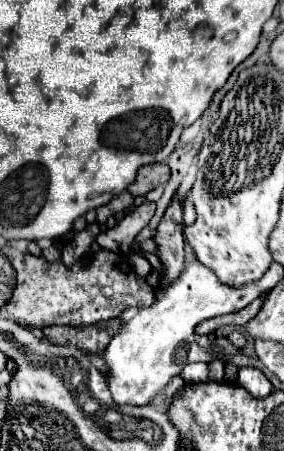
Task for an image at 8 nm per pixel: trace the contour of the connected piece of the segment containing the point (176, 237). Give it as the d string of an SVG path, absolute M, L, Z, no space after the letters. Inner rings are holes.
M172 198L166 214L162 216L156 236L158 256L166 266L166 278L162 288L166 288L184 270L184 224L182 224L182 198Z

